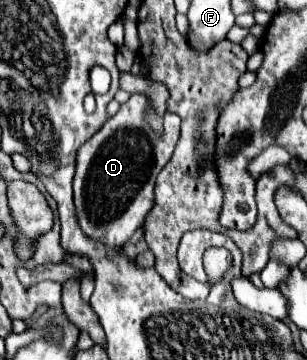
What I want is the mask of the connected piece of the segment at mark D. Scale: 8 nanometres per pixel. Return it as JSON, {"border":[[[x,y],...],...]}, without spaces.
{"border":[[[131,95],[101,131],[97,131],[77,151],[77,173],[73,179],[75,205],[81,229],[107,245],[121,247],[139,227],[143,227],[149,209],[153,209],[155,177],[165,167],[179,139],[179,117],[165,113],[163,133],[155,133],[143,119],[147,97]]]}

